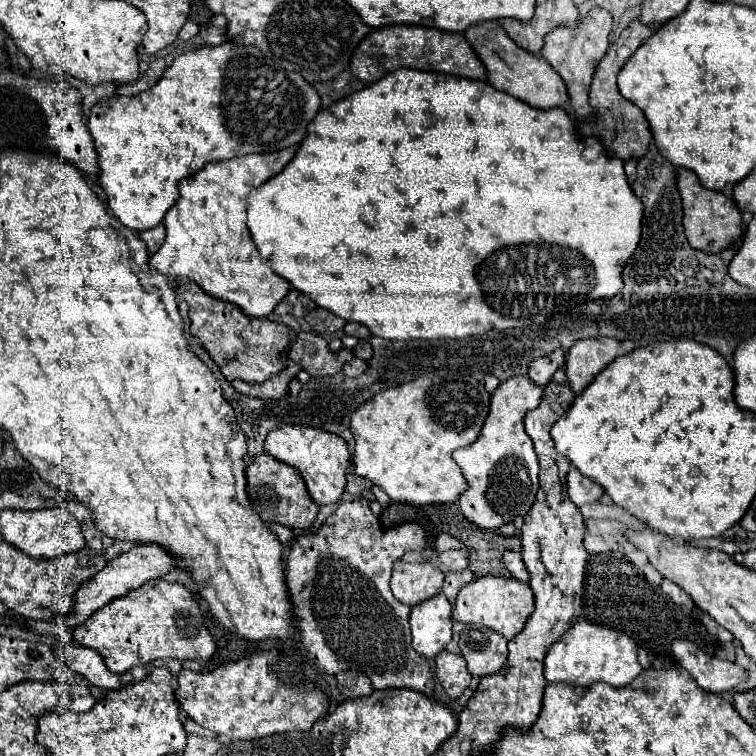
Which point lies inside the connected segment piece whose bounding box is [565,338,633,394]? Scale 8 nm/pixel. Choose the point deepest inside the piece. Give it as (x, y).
(585, 359)

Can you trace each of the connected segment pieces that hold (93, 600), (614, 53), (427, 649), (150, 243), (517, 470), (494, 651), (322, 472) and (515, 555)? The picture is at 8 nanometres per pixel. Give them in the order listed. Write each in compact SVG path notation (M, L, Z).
M137 544L131 550L123 552L121 556L117 556L115 560L109 560L107 566L87 584L83 584L77 592L77 604L75 604L75 612L71 616L63 616L63 620L55 620L55 622L35 622L35 620L27 620L27 626L39 634L61 634L69 628L79 626L81 622L85 622L87 616L91 616L95 610L99 610L101 606L105 606L107 602L127 594L129 590L135 590L137 586L143 586L149 580L159 580L165 578L165 574L179 570L177 566L177 558L171 556L163 546L157 544Z
M639 20L631 22L629 28L625 28L621 32L621 36L609 46L605 58L599 62L595 76L593 76L593 84L591 84L591 92L589 92L589 104L591 108L597 112L589 122L583 122L581 128L577 128L579 138L587 138L587 136L597 136L603 142L605 154L621 158L621 160L631 160L637 158L641 160L647 150L649 150L649 140L651 140L651 132L649 132L649 122L645 120L643 112L627 102L619 92L617 92L617 74L619 70L625 66L625 62L631 58L631 54L643 44L643 40L647 40L651 34L655 32L653 26L643 26Z
M437 594L411 608L409 614L413 648L423 658L435 658L451 642L451 602L445 594Z
M163 224L151 228L151 230L145 230L145 232L139 232L139 238L147 244L147 250L149 254L153 254L161 244L163 244L163 238L165 238L165 228Z
M509 378L491 394L491 410L479 438L453 452L453 460L467 480L467 490L459 496L457 504L463 516L479 528L497 530L517 516L525 516L535 502L539 462L533 442L523 428L523 416L539 406L541 396L543 388L535 386L529 378Z
M467 624L459 638L461 654L467 662L471 676L483 678L497 674L505 668L507 660L507 640L485 626Z
M285 426L285 428L277 428L273 430L267 440L265 440L265 450L297 468L307 484L309 496L313 498L315 504L325 506L325 504L335 504L341 500L343 492L345 492L345 474L347 474L347 466L349 466L349 448L345 444L343 438L323 432L323 430L315 430L315 428L307 428L307 426Z
M505 552L503 554L503 564L511 572L513 578L517 578L521 582L529 580L529 572L527 572L523 560L521 560L521 552Z

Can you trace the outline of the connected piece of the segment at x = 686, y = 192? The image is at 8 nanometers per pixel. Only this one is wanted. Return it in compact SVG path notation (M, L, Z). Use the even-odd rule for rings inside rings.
M677 168L677 188L683 202L683 228L689 244L703 252L721 252L743 236L741 210L723 192L711 192L701 186L697 174L687 168Z

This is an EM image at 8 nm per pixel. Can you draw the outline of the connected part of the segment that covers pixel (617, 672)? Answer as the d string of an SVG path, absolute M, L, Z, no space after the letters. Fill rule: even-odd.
M577 622L567 630L559 642L551 646L545 656L545 680L547 682L565 682L573 686L589 686L595 682L607 682L611 686L627 686L643 672L637 662L637 644L623 632L613 628Z

